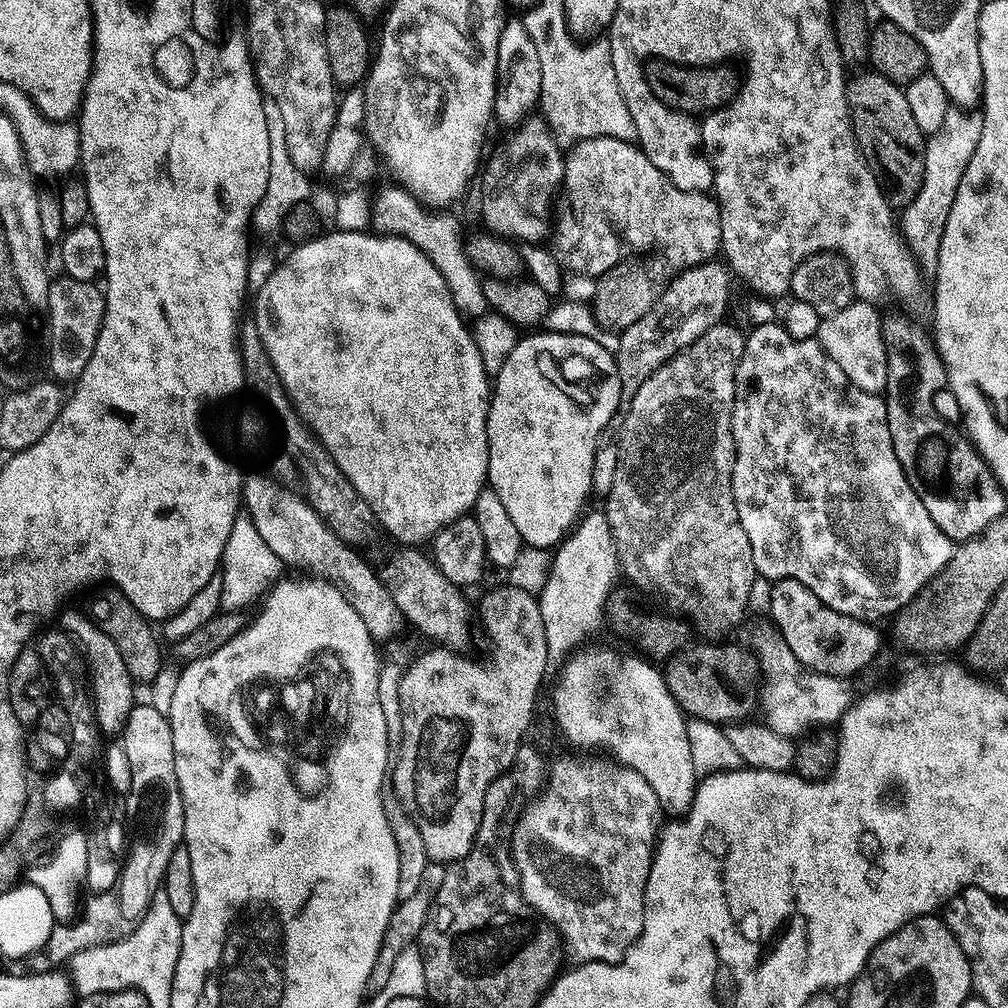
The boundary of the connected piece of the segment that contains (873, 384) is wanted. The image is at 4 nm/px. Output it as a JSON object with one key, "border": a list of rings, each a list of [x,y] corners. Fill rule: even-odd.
{"border":[[[859,298],[853,300],[846,310],[838,310],[838,314],[823,317],[820,321],[820,329],[816,332],[815,339],[820,341],[826,355],[834,358],[838,366],[842,366],[842,374],[858,386],[858,390],[867,392],[883,393],[888,387],[888,345],[884,342],[884,320],[880,316],[881,309],[875,304],[868,304],[865,300]]]}

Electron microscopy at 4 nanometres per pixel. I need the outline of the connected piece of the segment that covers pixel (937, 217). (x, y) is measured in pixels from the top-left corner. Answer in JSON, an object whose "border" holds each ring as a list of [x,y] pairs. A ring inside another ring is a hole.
{"border":[[[949,106],[946,118],[937,133],[931,135],[924,146],[924,177],[922,186],[914,198],[902,209],[898,223],[903,231],[904,240],[907,241],[915,258],[920,263],[920,270],[925,277],[935,277],[938,270],[938,250],[942,250],[942,230],[946,230],[946,218],[950,218],[950,206],[954,206],[954,194],[958,194],[958,182],[962,182],[962,174],[978,146],[978,138],[982,138],[983,115],[979,111],[969,110],[964,106]]]}

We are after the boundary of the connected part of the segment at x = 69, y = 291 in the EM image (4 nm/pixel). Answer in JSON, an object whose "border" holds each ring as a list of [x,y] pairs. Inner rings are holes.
{"border":[[[53,279],[48,286],[48,368],[60,382],[74,382],[86,370],[104,321],[104,293],[95,283]]]}

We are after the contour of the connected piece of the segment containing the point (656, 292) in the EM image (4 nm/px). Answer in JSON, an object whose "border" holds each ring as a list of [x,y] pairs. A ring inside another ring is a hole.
{"border":[[[660,254],[630,256],[596,280],[596,297],[591,300],[590,307],[603,329],[625,330],[634,326],[634,322],[649,312],[658,298],[662,298],[670,279],[670,272],[664,269],[663,259],[665,257]]]}

